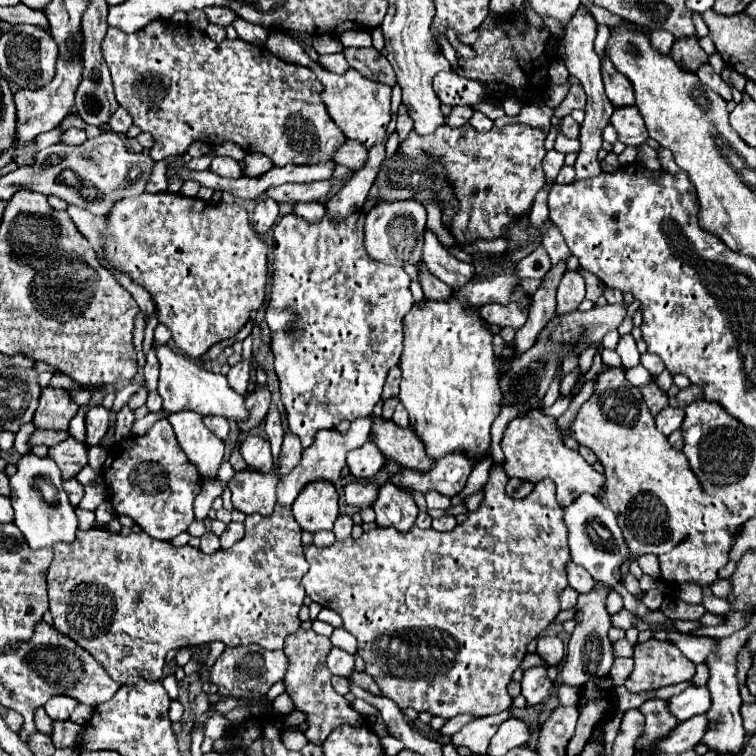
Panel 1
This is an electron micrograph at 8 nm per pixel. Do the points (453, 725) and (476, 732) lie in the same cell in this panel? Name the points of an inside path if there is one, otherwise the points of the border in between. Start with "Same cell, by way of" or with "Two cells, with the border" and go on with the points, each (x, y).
Two cells, with the border (450, 737), (452, 737), (456, 732), (459, 732), (466, 724), (478, 720), (478, 717)

